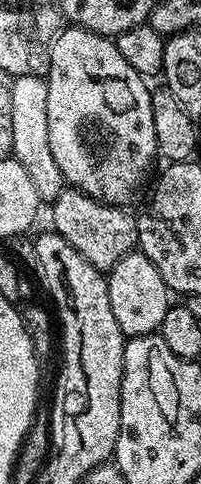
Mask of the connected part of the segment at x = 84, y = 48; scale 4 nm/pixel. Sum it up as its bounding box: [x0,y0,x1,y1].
[44,26,158,205]

